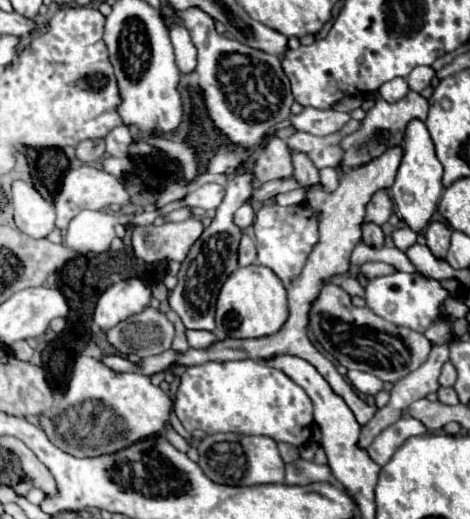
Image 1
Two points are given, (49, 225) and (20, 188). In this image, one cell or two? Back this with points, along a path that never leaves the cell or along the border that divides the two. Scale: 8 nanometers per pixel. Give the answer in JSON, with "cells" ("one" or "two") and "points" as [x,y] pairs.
{"cells":"one","points":[[35,206]]}

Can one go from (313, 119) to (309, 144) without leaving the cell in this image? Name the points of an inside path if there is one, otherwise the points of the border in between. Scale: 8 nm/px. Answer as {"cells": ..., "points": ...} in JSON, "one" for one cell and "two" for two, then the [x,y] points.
{"cells":"two","points":[[296,132],[305,132],[318,136],[330,135],[335,133],[335,131],[339,131],[353,116]]}

